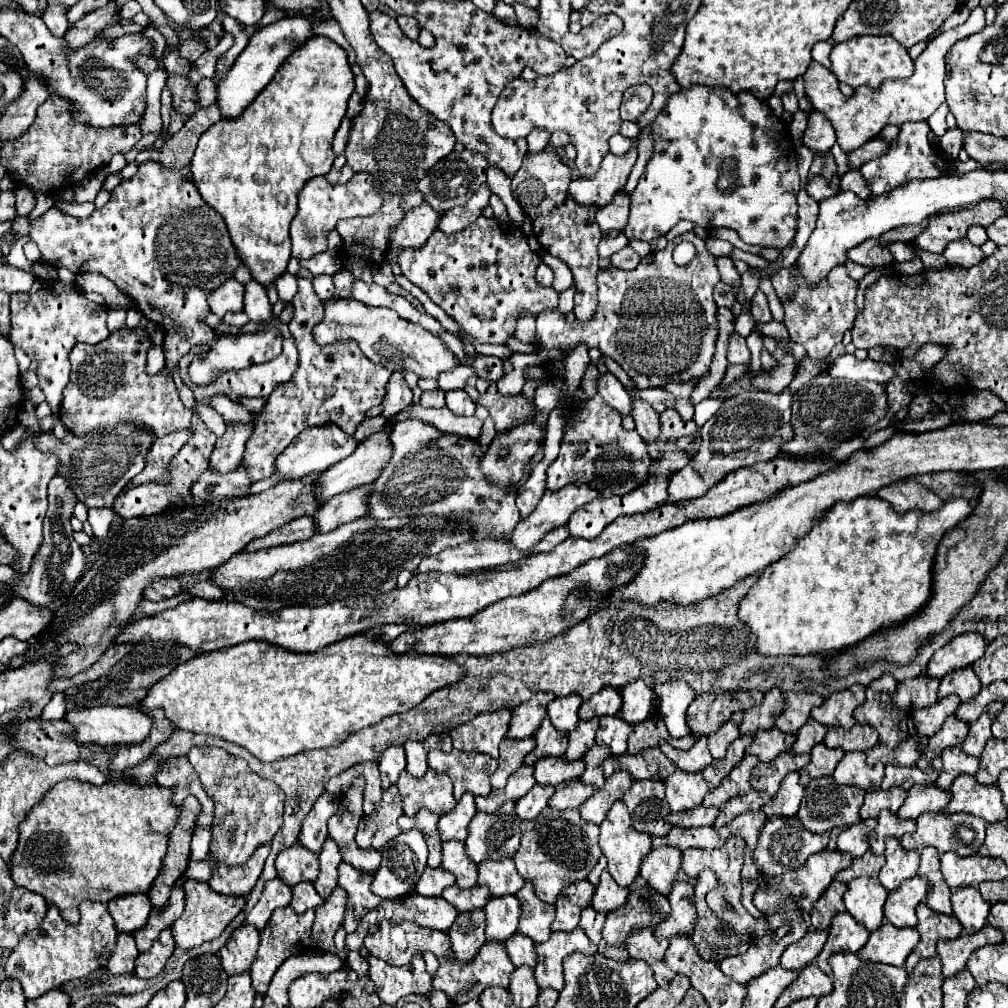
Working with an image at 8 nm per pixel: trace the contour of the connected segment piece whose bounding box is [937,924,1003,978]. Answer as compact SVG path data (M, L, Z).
M989 924L977 934L961 934L955 940L939 942L937 954L939 954L941 964L943 964L943 976L947 978L951 974L957 974L959 970L965 970L967 958L971 956L971 952L975 952L981 946L999 944L999 942L1003 942L1003 934Z

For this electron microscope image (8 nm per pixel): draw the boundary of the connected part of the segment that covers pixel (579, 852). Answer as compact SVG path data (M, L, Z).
M547 806L547 810L543 810L535 820L523 820L521 822L521 844L519 844L519 850L515 852L513 860L515 860L517 872L525 880L529 878L533 882L537 898L541 898L547 904L555 904L557 896L561 894L561 890L565 886L579 882L579 880L587 880L589 872L599 862L601 848L599 848L597 840L599 840L599 826L583 822L583 818L579 816L577 810L555 810L555 808Z

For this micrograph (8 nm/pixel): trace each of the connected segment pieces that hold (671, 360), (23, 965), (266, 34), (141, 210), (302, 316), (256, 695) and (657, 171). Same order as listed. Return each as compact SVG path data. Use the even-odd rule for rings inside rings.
M685 232L671 240L665 250L651 252L649 256L645 256L639 266L631 272L615 266L599 268L599 308L595 316L578 328L577 320L568 323L565 315L557 309L544 311L541 316L537 316L535 340L543 348L573 350L580 341L585 342L589 348L599 348L629 374L637 388L663 388L667 382L687 382L691 378L705 376L711 366L717 340L717 304L713 300L713 286L717 284L717 278L719 272L715 268L715 258L707 252L705 240L695 236L695 232ZM681 240L689 240L697 248L695 258L687 266L675 266L671 258L675 244Z
M85 900L79 904L81 920L79 924L69 924L61 918L55 906L49 906L47 916L39 930L25 934L19 946L9 954L5 962L5 972L9 978L15 978L23 986L27 998L37 998L51 988L59 988L73 978L83 978L93 970L101 968L109 952L113 952L117 942L117 930L111 922L107 904Z
M293 16L293 18L285 18L279 20L271 26L263 26L259 28L247 48L239 54L239 58L235 60L235 64L229 68L229 72L225 72L219 82L215 84L217 88L217 100L215 104L219 106L221 118L229 118L233 114L243 114L243 110L253 102L253 98L257 98L257 94L271 82L271 78L275 76L275 72L279 70L279 66L283 64L283 60L307 38L311 38L311 22L303 16Z
M157 162L141 164L137 174L113 188L111 200L103 208L95 210L89 218L73 218L59 208L47 210L41 218L31 222L29 238L39 246L43 262L55 268L65 266L73 274L99 272L115 282L121 292L127 292L127 296L143 314L169 316L171 322L167 322L167 334L163 340L163 352L169 370L177 366L179 358L187 354L191 346L211 340L215 334L213 328L201 322L201 318L209 314L207 296L227 278L231 278L233 272L241 266L241 258L231 242L223 216L203 200L189 176L163 168Z
M297 278L299 290L293 298L295 314L289 330L299 350L299 366L287 384L279 384L269 396L263 412L255 420L255 432L245 446L243 466L251 480L269 478L275 472L277 456L291 444L291 440L309 426L321 426L337 422L337 426L353 434L363 422L365 414L383 402L385 384L391 372L383 366L375 366L357 348L357 342L347 340L326 346L317 346L313 340L313 328L323 318L323 303L317 298L311 280Z
M371 634L349 636L319 652L305 654L283 650L281 646L273 646L263 640L251 640L231 648L221 648L217 652L207 652L195 660L179 664L169 676L149 690L141 710L151 714L153 710L163 708L165 716L177 728L223 738L243 746L261 762L273 762L305 750L337 746L359 728L415 708L439 688L459 682L463 674L463 668L447 656L417 652L395 654L381 638Z
M711 86L681 88L667 100L659 118L653 122L653 136L655 154L631 194L629 222L623 228L627 240L651 242L665 236L679 220L689 220L703 228L733 228L743 242L761 248L783 250L791 244L797 232L797 156L785 122L777 120L763 100L747 92L731 94L731 90Z

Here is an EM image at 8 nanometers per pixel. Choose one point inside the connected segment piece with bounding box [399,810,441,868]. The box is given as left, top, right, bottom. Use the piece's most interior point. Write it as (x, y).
(426, 821)

